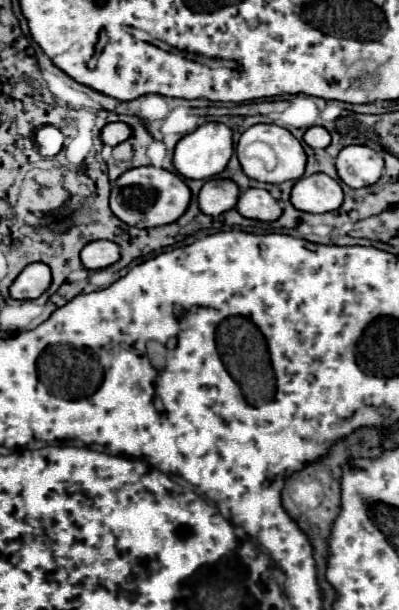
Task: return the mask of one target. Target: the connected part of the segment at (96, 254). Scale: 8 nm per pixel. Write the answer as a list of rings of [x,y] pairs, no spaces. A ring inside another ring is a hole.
[[[91,241],[87,243],[81,253],[81,263],[85,269],[103,269],[119,261],[119,245],[113,241]]]

